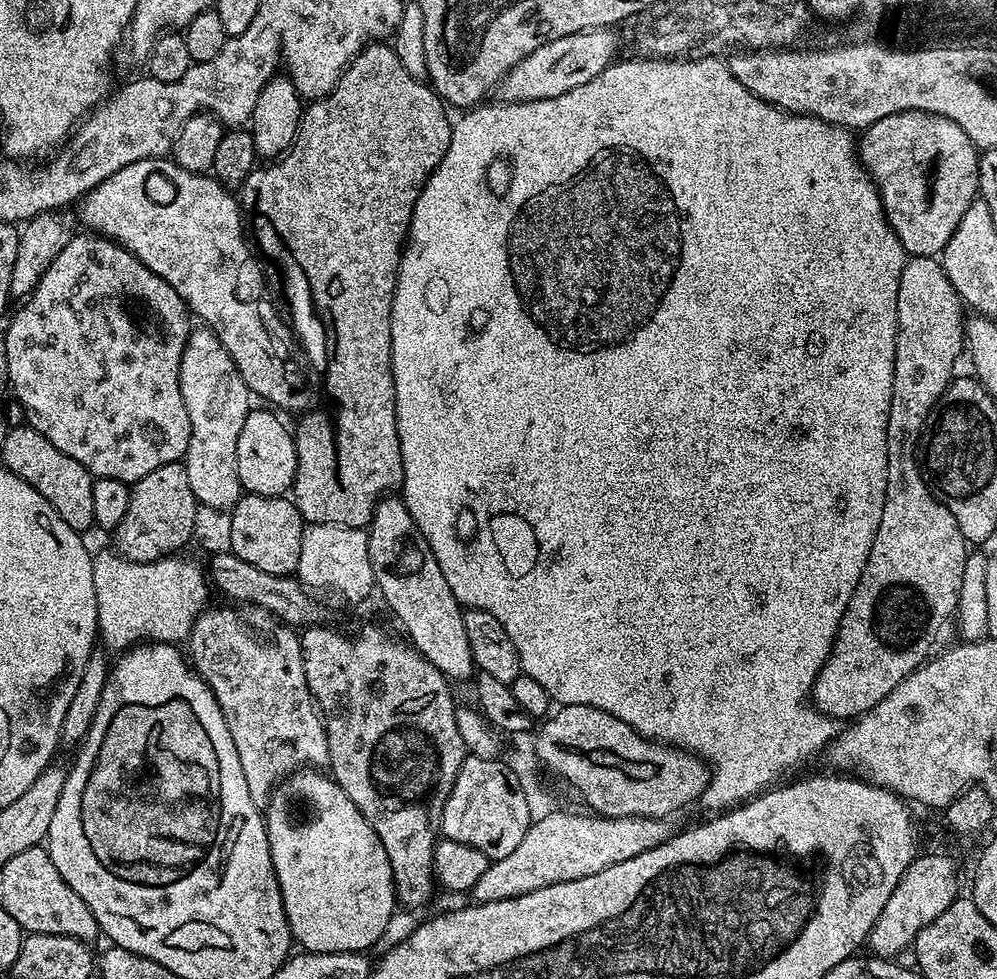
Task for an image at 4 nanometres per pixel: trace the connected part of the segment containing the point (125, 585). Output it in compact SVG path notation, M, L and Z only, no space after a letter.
M115 550L100 553L97 551L93 555L94 598L98 606L96 627L99 639L109 653L123 653L144 641L175 645L187 641L188 635L192 632L192 624L199 618L201 612L205 611L209 603L207 600L208 592L210 593L210 581L201 565L199 568L194 561L183 560L182 557L183 555L173 554L162 560L135 564L125 560Z

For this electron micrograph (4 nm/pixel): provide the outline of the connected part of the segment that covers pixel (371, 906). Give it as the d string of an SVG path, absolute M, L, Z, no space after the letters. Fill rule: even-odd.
M301 770L294 772L272 789L272 796L266 805L266 827L270 842L270 854L274 862L278 886L282 890L282 902L286 910L288 925L292 931L293 941L305 952L358 952L364 954L375 949L382 930L386 930L390 918L398 911L394 874L390 866L390 858L386 858L386 846L382 846L374 826L370 826L370 822L364 817L362 810L358 810L358 806L354 806L354 802L350 802L346 790L342 790L331 775L325 774L323 771Z

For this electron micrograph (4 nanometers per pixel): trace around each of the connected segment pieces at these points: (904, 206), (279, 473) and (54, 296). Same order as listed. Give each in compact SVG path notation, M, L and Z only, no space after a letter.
M899 112L898 114L890 114L886 118L878 118L878 122L874 122L869 128L865 128L859 133L858 155L860 163L864 165L876 187L880 189L880 201L884 204L884 213L894 230L894 234L898 234L905 253L909 257L939 257L944 251L946 242L950 242L954 230L958 230L958 222L962 222L962 216L966 214L966 210L970 210L970 206L977 200L980 191L980 152L976 144L966 134L966 130L962 130L962 126L958 126L958 122L950 122L950 118L939 116L938 114L930 114L929 112Z
M249 411L246 422L242 422L242 434L238 434L238 478L245 493L282 496L291 489L296 477L296 441L275 411L264 411L268 412Z
M95 234L73 235L70 242L66 242L62 254L50 262L50 270L42 274L37 288L21 303L16 313L11 313L12 321L8 329L2 332L2 338L6 342L6 366L8 367L8 382L11 391L16 391L15 399L24 411L24 420L27 427L38 430L46 442L58 446L62 454L70 454L74 462L82 462L86 470L93 477L118 478L123 484L133 485L137 480L146 478L150 470L158 470L158 466L166 466L183 461L190 434L190 414L186 414L186 402L182 402L182 390L180 389L180 363L184 347L188 341L190 331L190 313L175 290L165 280L158 278L158 274L151 272L145 264L138 262L134 254L130 254L120 244L113 240L107 240L104 236Z

